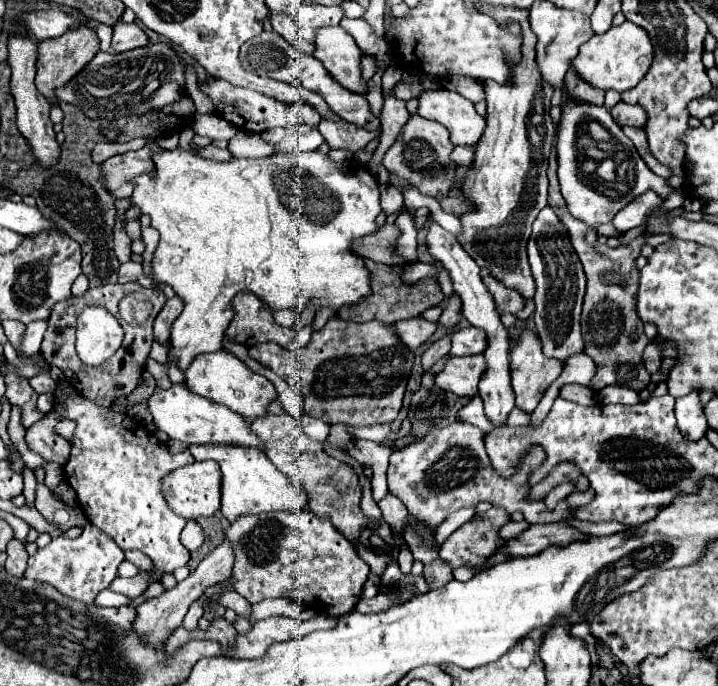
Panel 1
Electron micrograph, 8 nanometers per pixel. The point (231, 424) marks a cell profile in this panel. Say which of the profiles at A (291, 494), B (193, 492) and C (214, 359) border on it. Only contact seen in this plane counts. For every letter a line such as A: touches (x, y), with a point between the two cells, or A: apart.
A: touches (227, 444)
B: apart
C: touches (214, 402)

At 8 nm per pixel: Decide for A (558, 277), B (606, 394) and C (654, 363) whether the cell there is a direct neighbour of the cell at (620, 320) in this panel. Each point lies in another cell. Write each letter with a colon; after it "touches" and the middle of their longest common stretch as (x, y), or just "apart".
A: touches (582, 268)
B: touches (618, 384)
C: touches (643, 359)

